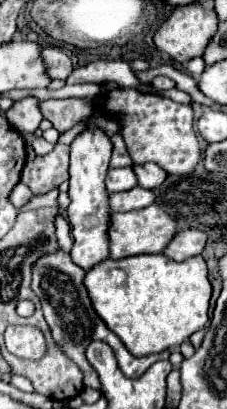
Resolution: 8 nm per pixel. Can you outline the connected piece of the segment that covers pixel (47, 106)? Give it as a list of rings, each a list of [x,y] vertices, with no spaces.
[[[48,99],[40,101],[40,111],[44,119],[52,121],[58,133],[64,133],[84,117],[92,115],[94,105],[90,99]]]

